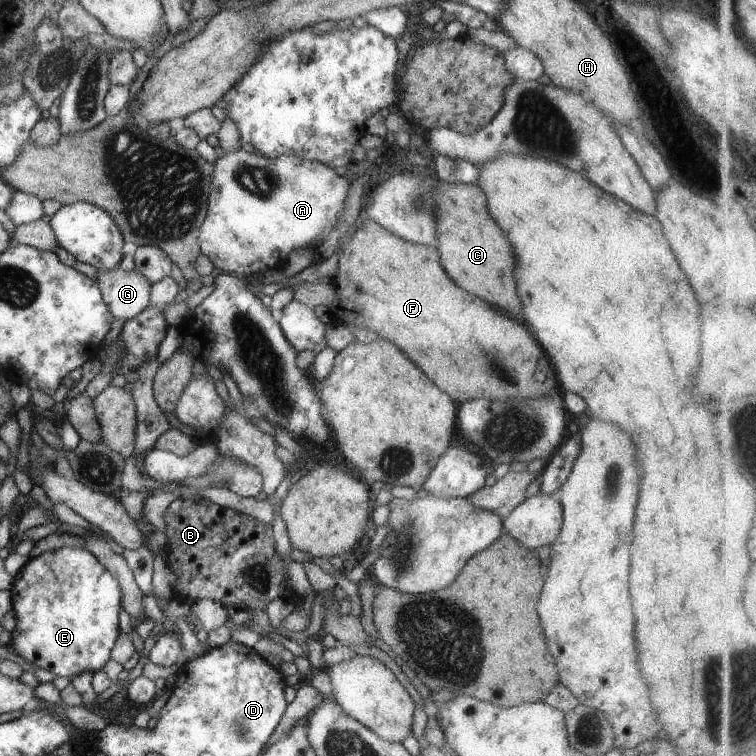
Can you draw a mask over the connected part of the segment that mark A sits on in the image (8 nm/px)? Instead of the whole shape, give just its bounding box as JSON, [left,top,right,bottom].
[200,150,352,277]

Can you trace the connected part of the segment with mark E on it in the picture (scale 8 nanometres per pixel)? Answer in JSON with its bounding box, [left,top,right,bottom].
[9,546,122,679]

